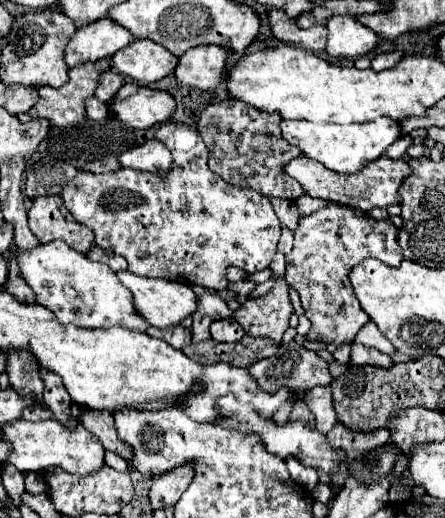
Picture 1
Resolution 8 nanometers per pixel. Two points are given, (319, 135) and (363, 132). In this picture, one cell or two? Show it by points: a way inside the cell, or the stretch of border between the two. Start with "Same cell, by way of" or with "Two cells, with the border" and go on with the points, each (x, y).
Same cell, by way of (327, 133)

